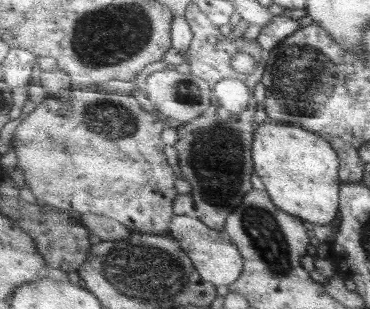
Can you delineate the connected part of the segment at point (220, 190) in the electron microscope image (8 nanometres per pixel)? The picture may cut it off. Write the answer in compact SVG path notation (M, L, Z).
M215 96L211 105L199 118L178 127L179 141L175 145L178 151L182 175L193 186L192 195L196 202L195 214L211 228L226 230L231 214L243 205L244 198L253 186L253 174L256 174L254 162L254 143L257 137L255 112L258 104L252 101L250 107L242 113L227 110Z

